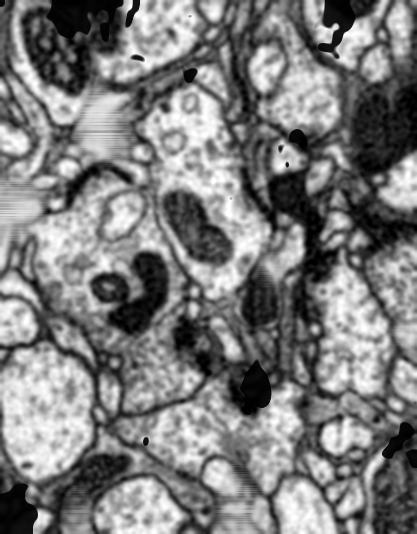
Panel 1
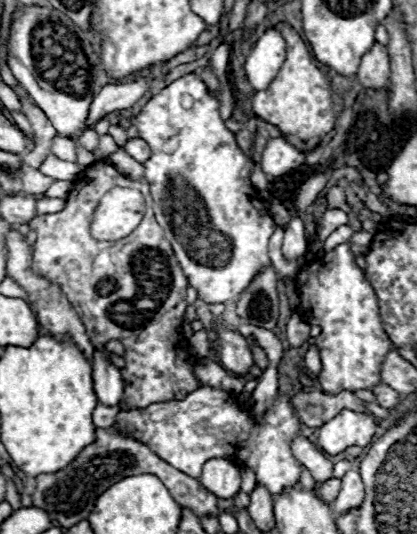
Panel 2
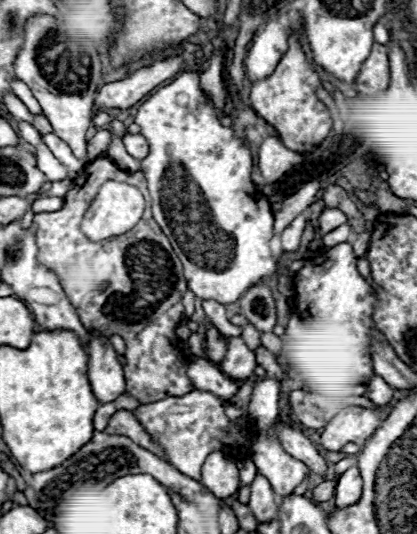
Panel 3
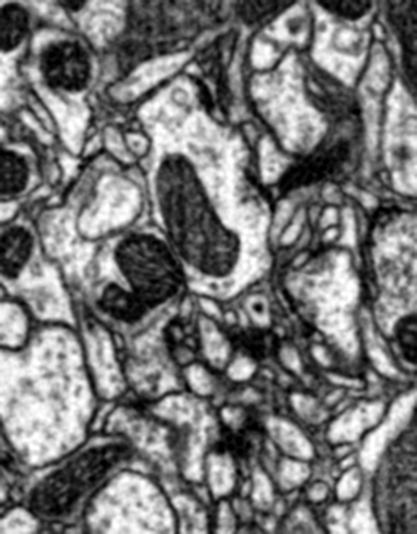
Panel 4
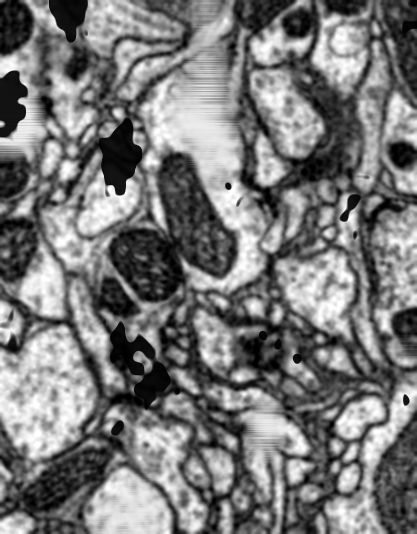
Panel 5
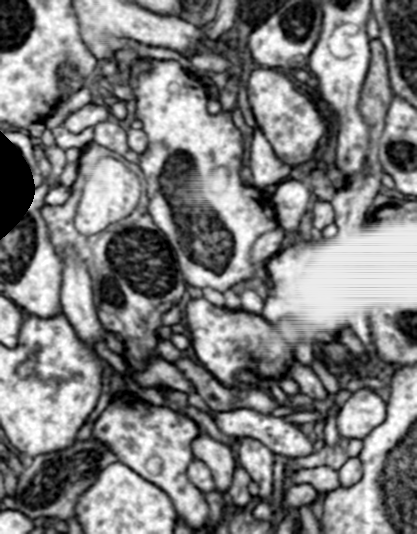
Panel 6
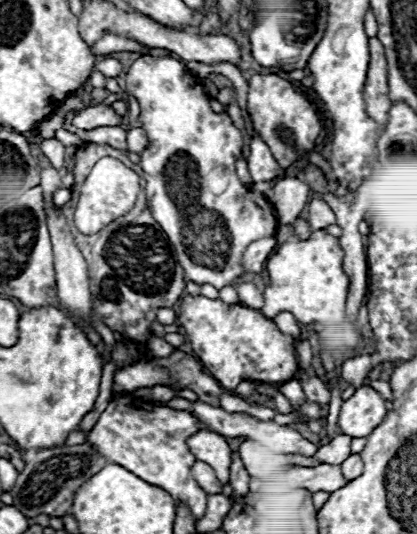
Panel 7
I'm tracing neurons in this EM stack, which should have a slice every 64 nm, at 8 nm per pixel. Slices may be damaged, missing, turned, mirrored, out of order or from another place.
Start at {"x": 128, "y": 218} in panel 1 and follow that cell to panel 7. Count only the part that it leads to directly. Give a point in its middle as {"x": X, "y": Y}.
{"x": 110, "y": 193}

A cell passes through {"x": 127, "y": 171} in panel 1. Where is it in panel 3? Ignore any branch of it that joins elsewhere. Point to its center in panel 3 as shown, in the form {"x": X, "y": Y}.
{"x": 118, "y": 155}

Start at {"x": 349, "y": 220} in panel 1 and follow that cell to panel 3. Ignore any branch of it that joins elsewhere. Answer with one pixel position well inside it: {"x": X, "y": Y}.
{"x": 332, "y": 218}

